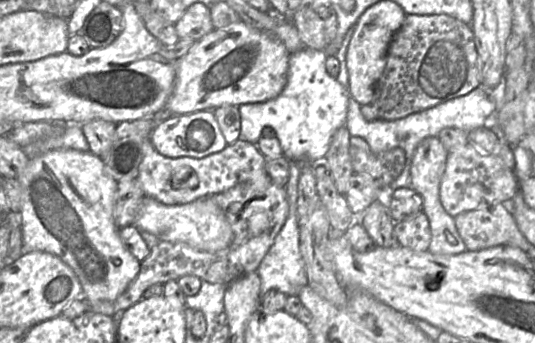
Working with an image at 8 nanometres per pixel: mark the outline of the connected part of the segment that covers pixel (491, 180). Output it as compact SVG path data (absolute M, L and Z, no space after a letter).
M471 142L448 151L439 198L444 210L453 218L482 204L511 202L517 192L518 179L514 170L506 167L498 157L483 153Z

